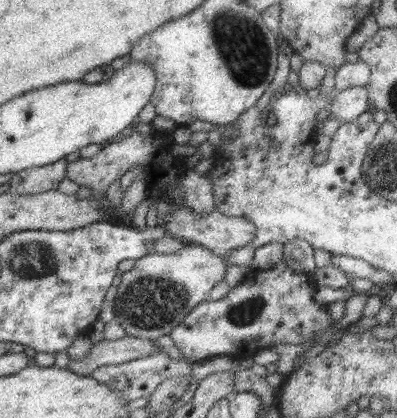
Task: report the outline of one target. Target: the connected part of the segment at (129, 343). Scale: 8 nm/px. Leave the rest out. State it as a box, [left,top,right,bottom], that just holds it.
[66,336,161,376]

